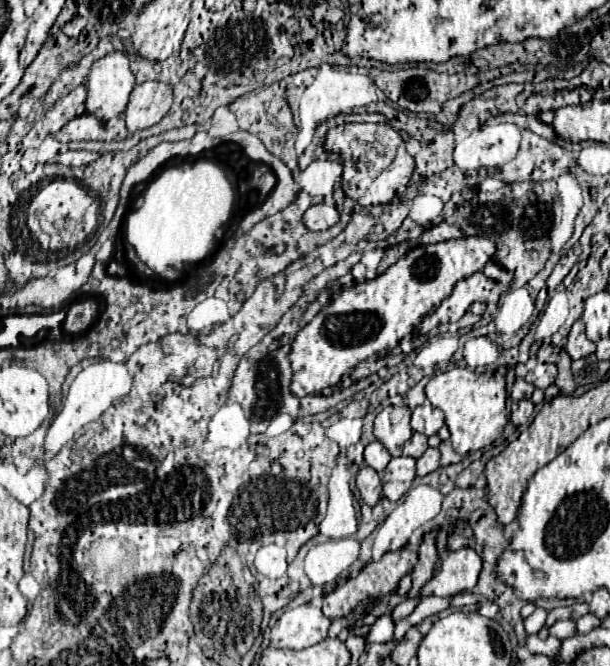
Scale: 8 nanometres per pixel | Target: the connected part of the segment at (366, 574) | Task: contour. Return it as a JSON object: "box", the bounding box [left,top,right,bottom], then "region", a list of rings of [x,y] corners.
{"box":[322,547,417,620],"region":[[[401,547],[399,551],[389,551],[379,561],[367,563],[355,579],[347,579],[345,583],[341,583],[339,587],[335,587],[331,593],[327,593],[323,597],[322,611],[324,615],[330,620],[346,617],[357,605],[367,605],[371,597],[375,599],[373,605],[377,605],[383,597],[397,591],[401,577],[411,571],[413,563],[417,563],[417,551],[413,551],[411,547]]]}

